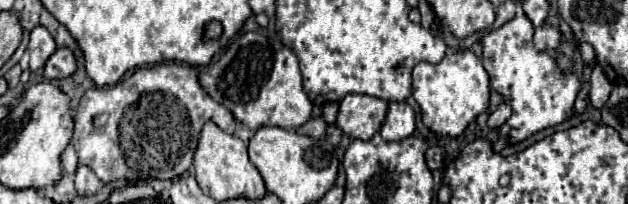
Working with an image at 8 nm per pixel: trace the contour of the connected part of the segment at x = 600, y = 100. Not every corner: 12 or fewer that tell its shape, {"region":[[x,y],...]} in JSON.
{"region":[[600,65],[592,69],[590,103],[602,109],[610,97],[612,83]]}

